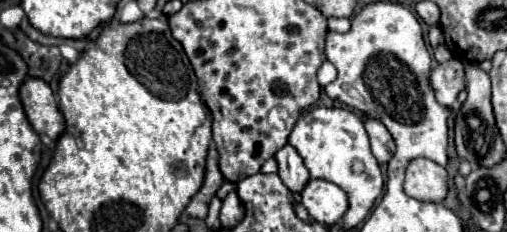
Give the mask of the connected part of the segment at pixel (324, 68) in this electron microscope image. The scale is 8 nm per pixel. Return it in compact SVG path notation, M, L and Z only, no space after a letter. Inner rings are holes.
M323 61L323 65L321 65L321 67L319 67L319 71L317 71L319 85L321 85L321 87L325 87L325 85L329 85L335 77L337 77L337 69L335 69L335 65L333 65L331 61Z

